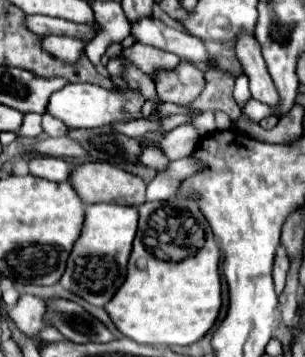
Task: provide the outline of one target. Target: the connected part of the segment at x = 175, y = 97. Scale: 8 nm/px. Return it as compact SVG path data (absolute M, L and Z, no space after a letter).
M181 61L175 71L159 71L159 75L155 75L159 99L175 105L191 103L201 93L203 83L201 69L187 61Z

